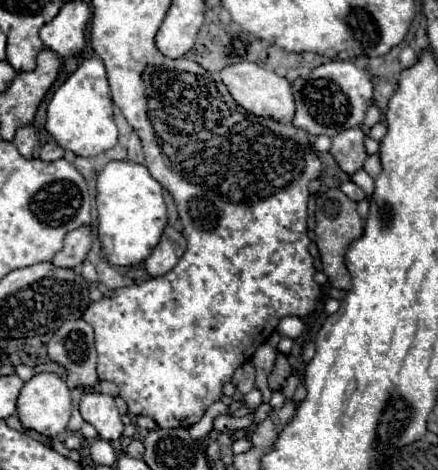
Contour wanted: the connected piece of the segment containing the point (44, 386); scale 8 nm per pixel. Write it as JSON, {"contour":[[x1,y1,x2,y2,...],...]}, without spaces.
{"contour":[[35,373,21,389,17,399,17,415,25,429,33,429,45,437,57,437,67,429,69,417,73,411,71,391,67,381,57,373]]}

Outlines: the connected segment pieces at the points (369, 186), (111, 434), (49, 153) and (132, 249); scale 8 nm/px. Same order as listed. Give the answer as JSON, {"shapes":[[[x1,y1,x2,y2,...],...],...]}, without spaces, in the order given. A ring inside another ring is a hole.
{"shapes":[[[357,171,357,173,351,177,351,181,357,183,357,185,365,191,367,197,373,195,373,189,375,189,375,185,373,185,373,177,369,177,365,171]],[[83,393,79,401,81,417,91,423,99,437,105,441,117,441,123,435,123,421,111,395]],[[47,141,43,147,41,147,41,153,39,153,39,159,43,161,57,161,65,155,65,149,61,149,55,141]],[[109,161,97,177,97,213,99,213,99,243,111,265,137,265,151,255,151,249,159,243,165,223,167,207,163,201,163,187,151,177,145,165,133,161]]]}

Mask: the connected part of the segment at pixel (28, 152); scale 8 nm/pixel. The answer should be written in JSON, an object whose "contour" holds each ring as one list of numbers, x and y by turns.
{"contour":[[31,125,27,127,21,127,13,139,13,145,19,149,19,153,25,157,25,159,31,159,33,157,33,149,35,149,35,143,37,143,37,137,35,137,35,131]]}

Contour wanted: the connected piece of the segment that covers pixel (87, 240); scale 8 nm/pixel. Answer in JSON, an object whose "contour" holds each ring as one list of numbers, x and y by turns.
{"contour":[[79,227,79,229,67,233,65,245,53,257,53,263,59,265,59,267,65,267,65,269,79,267,85,261,87,253,89,253,89,249,93,245,93,241,95,241,95,237,91,233,91,227]]}

